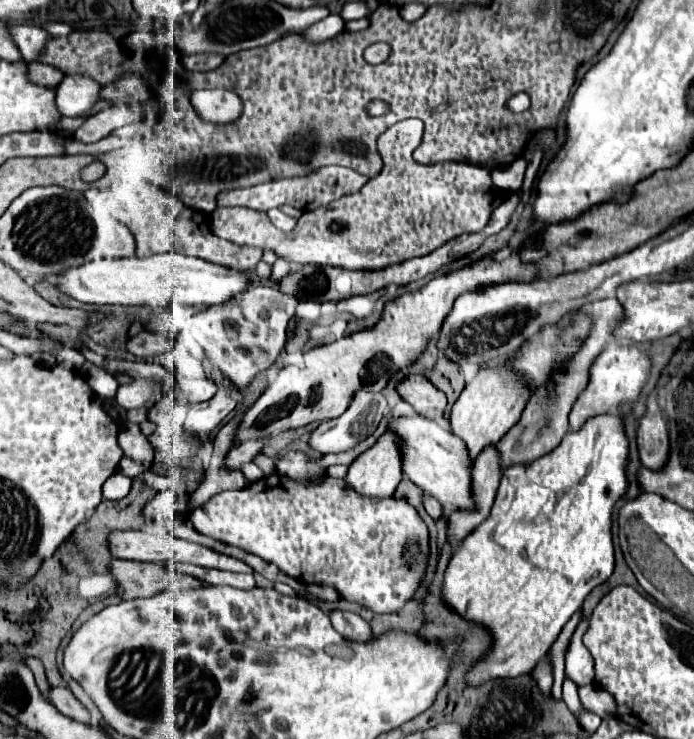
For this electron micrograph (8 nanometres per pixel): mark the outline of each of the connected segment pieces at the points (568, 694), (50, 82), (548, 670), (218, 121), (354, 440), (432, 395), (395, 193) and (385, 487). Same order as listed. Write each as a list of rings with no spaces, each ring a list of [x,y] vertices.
[[[565,678],[565,682],[563,682],[563,700],[573,714],[579,712],[581,702],[579,702],[578,686],[571,678]]]
[[[29,62],[27,64],[27,78],[33,84],[54,88],[61,83],[64,74],[53,66],[45,66],[45,64],[39,64],[39,62]]]
[[[549,660],[539,662],[539,666],[533,672],[533,680],[539,686],[539,692],[545,696],[551,696],[551,686],[553,686],[553,668]]]
[[[220,89],[195,90],[191,94],[191,104],[205,122],[215,126],[231,124],[233,120],[239,118],[243,110],[242,101],[235,92]]]
[[[357,390],[357,394],[353,394],[351,406],[347,406],[347,410],[339,418],[325,420],[325,422],[321,422],[317,426],[317,430],[309,438],[309,446],[317,454],[331,454],[331,452],[349,450],[349,448],[357,446],[359,442],[363,442],[365,438],[369,438],[377,430],[377,426],[383,420],[385,412],[387,412],[387,400],[385,400],[385,396],[381,392]]]
[[[407,376],[395,386],[397,394],[425,418],[435,418],[445,412],[445,394],[439,392],[425,376]]]
[[[401,120],[393,124],[387,132],[379,136],[379,148],[383,158],[383,170],[379,176],[371,178],[357,194],[349,194],[331,202],[329,206],[303,212],[297,226],[291,232],[277,230],[263,212],[243,210],[243,208],[217,208],[209,214],[211,232],[223,240],[235,242],[239,246],[255,246],[261,250],[273,250],[277,258],[289,264],[319,264],[319,266],[339,266],[345,270],[379,270],[397,262],[405,262],[415,256],[425,256],[445,242],[465,234],[483,230],[489,214],[493,210],[493,184],[489,170],[467,162],[443,162],[425,166],[413,160],[411,152],[421,144],[423,122],[421,120]]]
[[[385,432],[373,448],[361,454],[343,478],[349,490],[365,494],[365,498],[389,498],[401,482],[401,460],[397,438]]]

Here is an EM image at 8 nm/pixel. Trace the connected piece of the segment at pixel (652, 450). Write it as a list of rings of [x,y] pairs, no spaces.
[[[653,396],[645,402],[645,414],[639,420],[637,428],[637,450],[639,460],[645,468],[659,470],[669,454],[669,434],[665,420],[661,418],[661,410],[655,404]]]

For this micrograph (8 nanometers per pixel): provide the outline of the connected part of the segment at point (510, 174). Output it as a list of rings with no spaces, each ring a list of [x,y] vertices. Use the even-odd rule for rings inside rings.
[[[517,158],[517,162],[513,162],[513,166],[491,170],[493,184],[503,192],[517,192],[523,184],[525,166],[527,166],[527,162],[523,158]]]

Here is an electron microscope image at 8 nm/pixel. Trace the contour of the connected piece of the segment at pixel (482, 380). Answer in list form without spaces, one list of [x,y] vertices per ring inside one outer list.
[[[505,362],[493,368],[481,368],[479,374],[463,388],[461,396],[453,404],[449,412],[449,424],[451,432],[461,438],[469,450],[469,458],[475,458],[485,450],[485,446],[495,446],[499,438],[503,438],[521,418],[521,412],[525,408],[525,400],[529,398],[529,390],[525,380],[517,376]]]

